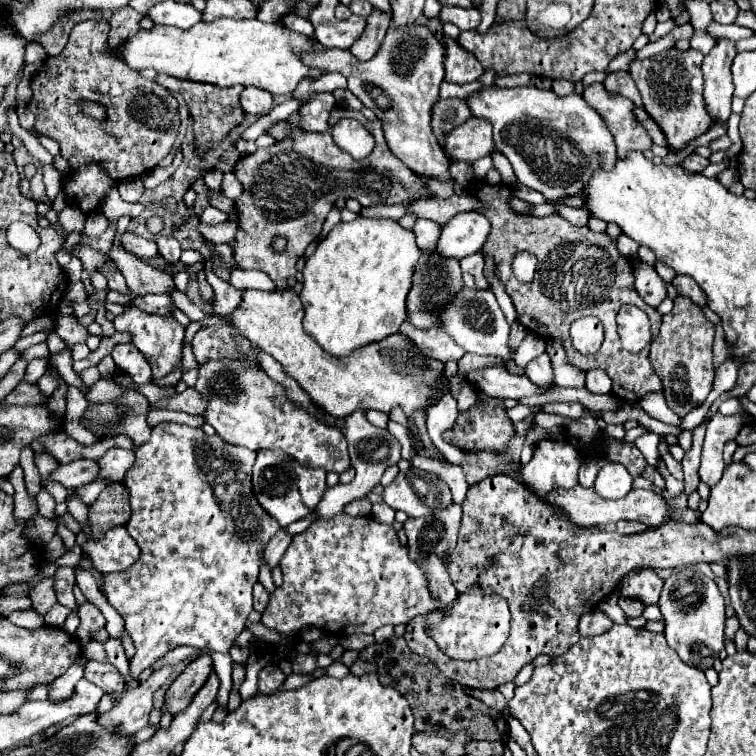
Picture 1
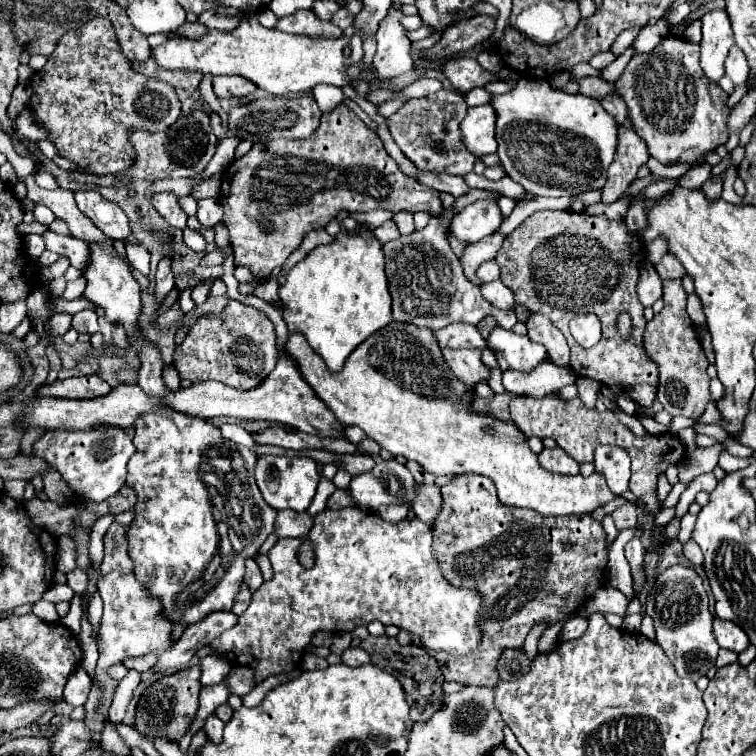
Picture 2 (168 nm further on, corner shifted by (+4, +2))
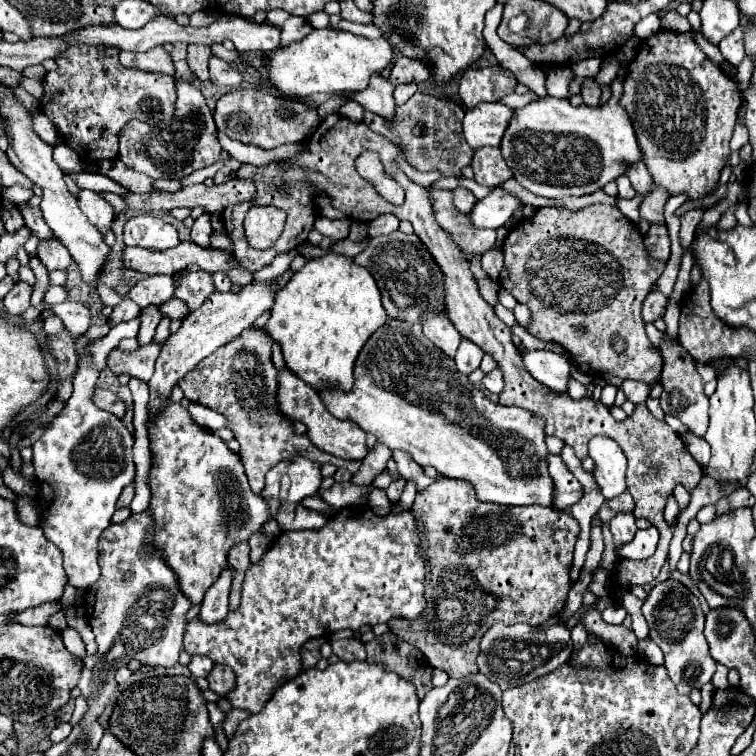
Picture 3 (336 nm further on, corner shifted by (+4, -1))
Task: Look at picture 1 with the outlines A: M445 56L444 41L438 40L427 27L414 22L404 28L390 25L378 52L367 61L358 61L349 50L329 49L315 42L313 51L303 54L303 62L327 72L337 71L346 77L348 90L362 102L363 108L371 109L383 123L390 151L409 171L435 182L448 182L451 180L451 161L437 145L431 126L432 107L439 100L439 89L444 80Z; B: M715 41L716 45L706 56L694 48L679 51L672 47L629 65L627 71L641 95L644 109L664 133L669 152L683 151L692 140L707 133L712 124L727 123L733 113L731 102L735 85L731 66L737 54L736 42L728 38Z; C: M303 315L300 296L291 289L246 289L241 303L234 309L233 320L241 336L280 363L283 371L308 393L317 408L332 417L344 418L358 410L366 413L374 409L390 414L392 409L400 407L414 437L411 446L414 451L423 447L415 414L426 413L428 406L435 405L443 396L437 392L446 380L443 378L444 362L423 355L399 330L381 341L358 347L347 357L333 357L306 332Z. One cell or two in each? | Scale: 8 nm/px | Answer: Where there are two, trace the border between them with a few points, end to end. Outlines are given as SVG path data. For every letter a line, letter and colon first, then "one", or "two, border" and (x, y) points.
A: one
B: two, border (704, 55), (700, 66), (703, 76), (702, 96), (707, 112), (716, 122)
C: one

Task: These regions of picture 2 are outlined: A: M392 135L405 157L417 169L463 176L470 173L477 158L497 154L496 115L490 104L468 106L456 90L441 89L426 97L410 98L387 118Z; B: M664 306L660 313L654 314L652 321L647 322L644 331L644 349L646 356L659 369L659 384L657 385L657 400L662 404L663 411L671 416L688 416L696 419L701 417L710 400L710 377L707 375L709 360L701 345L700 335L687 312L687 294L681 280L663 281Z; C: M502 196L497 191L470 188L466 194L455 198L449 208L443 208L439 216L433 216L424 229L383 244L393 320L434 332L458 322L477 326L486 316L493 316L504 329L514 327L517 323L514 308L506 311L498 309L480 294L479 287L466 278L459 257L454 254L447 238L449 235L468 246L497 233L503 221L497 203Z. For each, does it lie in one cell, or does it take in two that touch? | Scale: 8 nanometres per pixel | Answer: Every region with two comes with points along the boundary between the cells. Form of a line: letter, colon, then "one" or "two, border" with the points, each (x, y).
A: two, border (469, 106), (459, 123), (458, 130), (462, 143), (476, 158)
B: one
C: two, border (497, 201), (487, 198), (478, 199), (462, 208), (445, 228), (447, 235)

